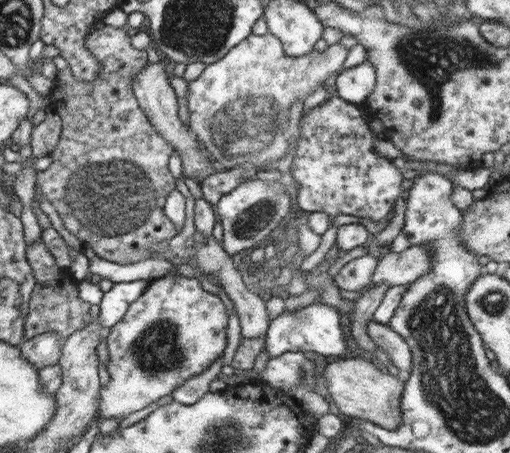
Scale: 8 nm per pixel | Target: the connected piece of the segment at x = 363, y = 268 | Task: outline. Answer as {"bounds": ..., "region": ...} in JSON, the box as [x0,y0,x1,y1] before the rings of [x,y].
{"bounds":[335,252,379,293],"region":[[[379,252],[374,255],[366,254],[345,263],[335,275],[338,290],[359,293],[363,288],[367,288],[371,282],[371,274],[377,266],[378,257]]]}

